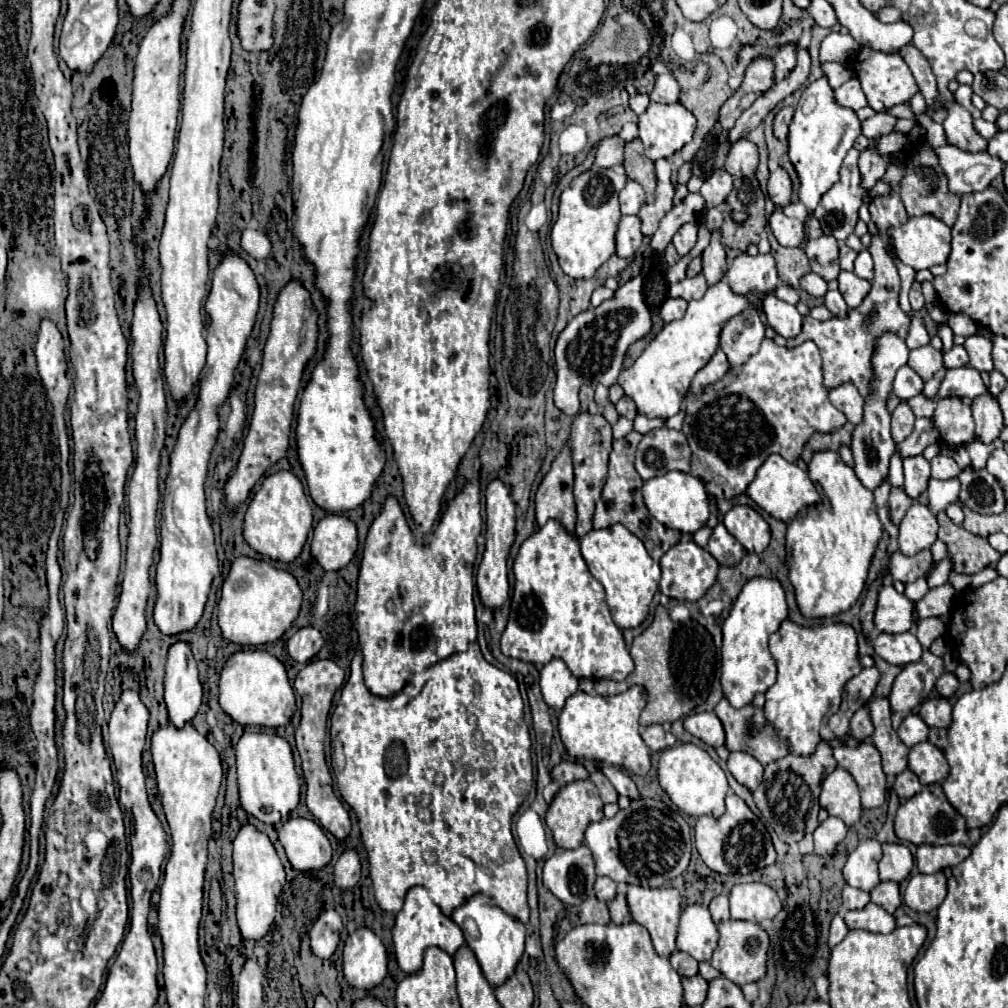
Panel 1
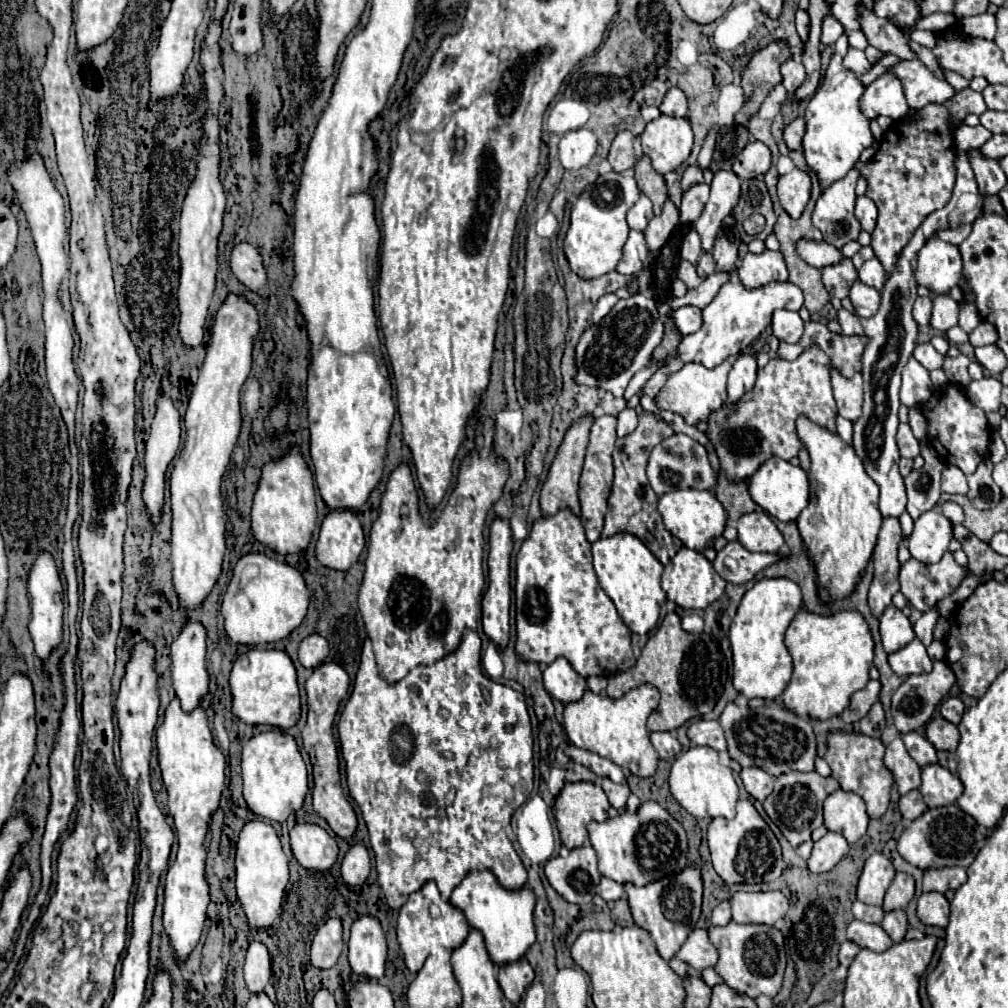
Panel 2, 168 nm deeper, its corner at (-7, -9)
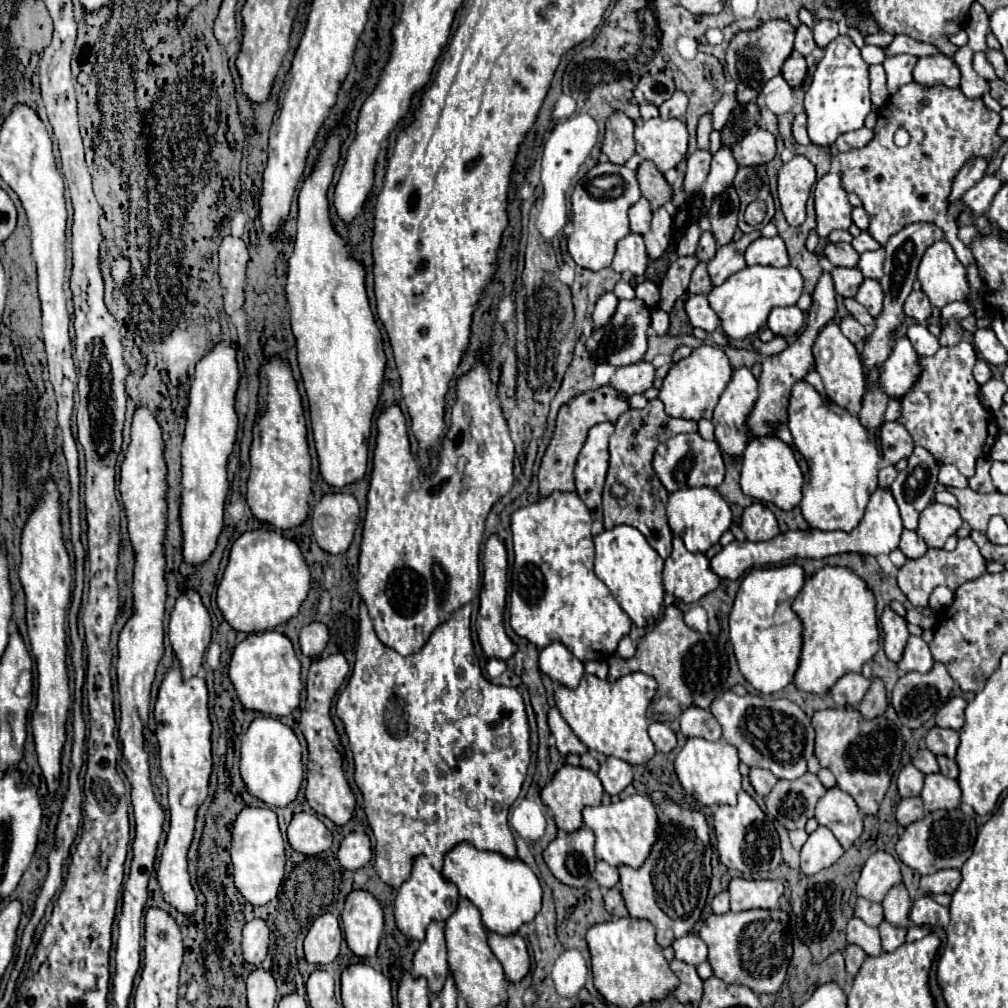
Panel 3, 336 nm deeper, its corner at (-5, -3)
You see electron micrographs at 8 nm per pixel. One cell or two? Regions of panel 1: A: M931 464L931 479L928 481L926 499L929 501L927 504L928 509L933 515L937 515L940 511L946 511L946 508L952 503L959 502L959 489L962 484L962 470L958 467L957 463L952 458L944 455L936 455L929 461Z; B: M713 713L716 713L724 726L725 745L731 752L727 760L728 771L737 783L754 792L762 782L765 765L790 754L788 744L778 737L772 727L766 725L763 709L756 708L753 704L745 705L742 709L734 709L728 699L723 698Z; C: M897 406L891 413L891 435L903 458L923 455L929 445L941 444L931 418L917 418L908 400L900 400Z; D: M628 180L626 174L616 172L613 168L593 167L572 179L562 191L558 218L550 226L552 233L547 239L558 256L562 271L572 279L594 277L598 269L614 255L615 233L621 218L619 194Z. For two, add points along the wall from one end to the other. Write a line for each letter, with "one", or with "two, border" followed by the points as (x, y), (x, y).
A: two, border (960, 477), (945, 478), (931, 478)
B: two, border (731, 752), (734, 750), (744, 750), (764, 766)
C: two, border (917, 418), (911, 433), (897, 444)
D: one

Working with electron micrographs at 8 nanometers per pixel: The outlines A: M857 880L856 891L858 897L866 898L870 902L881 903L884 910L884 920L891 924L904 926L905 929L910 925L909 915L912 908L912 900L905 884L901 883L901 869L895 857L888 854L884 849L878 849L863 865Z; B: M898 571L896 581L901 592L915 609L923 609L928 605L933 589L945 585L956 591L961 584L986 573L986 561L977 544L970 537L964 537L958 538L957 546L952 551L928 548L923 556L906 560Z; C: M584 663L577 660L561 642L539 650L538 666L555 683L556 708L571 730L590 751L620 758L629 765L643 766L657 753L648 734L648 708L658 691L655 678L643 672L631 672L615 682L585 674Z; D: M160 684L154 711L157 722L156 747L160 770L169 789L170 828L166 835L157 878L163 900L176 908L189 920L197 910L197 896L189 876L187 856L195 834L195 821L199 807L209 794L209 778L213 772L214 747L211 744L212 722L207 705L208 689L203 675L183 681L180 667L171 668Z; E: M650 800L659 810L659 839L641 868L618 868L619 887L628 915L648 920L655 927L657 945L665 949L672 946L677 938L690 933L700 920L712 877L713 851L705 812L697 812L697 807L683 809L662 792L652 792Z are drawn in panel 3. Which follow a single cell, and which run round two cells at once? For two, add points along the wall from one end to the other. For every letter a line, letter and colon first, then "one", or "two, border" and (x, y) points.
A: two, border (900, 883), (895, 883), (879, 902)
B: one
C: two, border (585, 674), (574, 688), (559, 684), (555, 686)
D: one
E: one

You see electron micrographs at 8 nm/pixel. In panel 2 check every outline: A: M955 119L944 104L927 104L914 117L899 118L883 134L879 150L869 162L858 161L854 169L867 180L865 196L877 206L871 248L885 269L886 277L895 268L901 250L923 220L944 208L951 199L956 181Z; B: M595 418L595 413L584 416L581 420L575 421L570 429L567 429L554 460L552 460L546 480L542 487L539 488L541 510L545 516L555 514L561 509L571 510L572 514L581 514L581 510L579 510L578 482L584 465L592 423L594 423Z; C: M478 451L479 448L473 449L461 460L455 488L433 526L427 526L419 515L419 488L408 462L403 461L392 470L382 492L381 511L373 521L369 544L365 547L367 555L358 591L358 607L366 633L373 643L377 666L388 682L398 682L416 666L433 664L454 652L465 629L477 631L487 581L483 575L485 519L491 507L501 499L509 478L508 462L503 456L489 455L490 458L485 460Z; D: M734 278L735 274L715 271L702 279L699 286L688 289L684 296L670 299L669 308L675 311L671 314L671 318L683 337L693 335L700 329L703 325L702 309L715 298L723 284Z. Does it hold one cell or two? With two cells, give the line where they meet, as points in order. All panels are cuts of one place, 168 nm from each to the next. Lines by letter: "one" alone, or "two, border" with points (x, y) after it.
A: one
B: one
C: one
D: two, border (701, 309), (695, 305), (683, 305), (674, 310)

